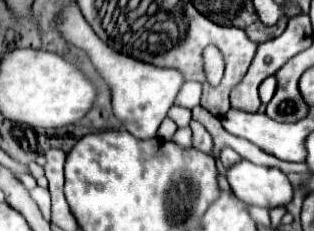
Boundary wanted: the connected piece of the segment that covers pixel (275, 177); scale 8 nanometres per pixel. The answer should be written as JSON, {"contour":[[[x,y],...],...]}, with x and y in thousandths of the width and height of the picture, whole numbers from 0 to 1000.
{"contour":[[[768,693],[723,727],[717,762],[742,840],[799,892],[876,900],[908,892],[933,857],[933,805],[882,727],[844,727],[793,693]]]}

